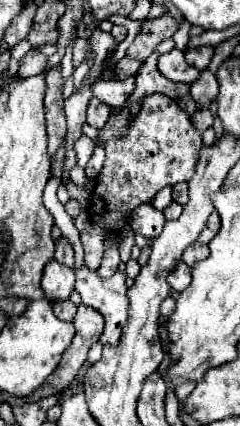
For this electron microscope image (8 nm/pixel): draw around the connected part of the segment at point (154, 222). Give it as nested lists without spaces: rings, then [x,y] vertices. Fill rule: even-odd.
[[[145,203],[145,205],[139,205],[133,213],[129,213],[127,223],[131,225],[131,229],[135,233],[141,233],[143,237],[153,239],[153,237],[157,237],[161,233],[161,229],[165,225],[165,217],[153,205]]]

